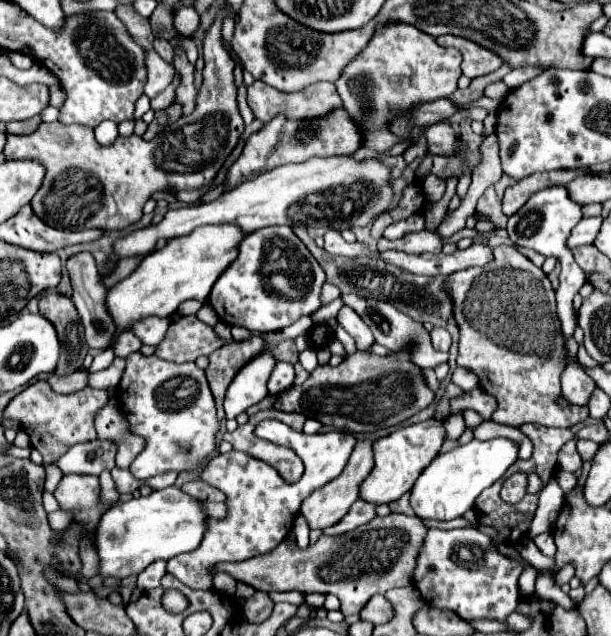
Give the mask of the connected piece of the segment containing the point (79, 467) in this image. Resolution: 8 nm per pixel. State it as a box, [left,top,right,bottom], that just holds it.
[56,440,116,476]

